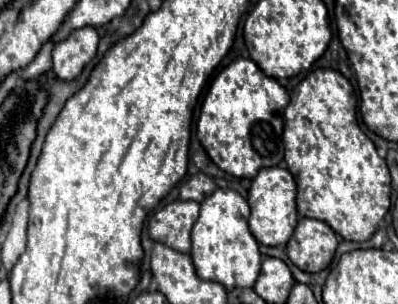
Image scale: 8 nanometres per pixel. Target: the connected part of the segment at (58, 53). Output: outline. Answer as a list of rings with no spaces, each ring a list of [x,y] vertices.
[[[93,27],[71,33],[53,49],[53,73],[63,81],[73,81],[97,53],[99,35]]]

